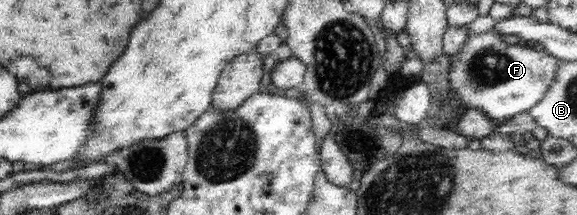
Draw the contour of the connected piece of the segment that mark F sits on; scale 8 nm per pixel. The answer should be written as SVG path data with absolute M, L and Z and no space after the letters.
M497 32L479 34L466 40L465 46L453 56L450 64L449 88L455 102L463 110L479 109L491 119L506 121L521 112L528 112L542 98L560 60L546 53L537 52L525 43L507 44Z

